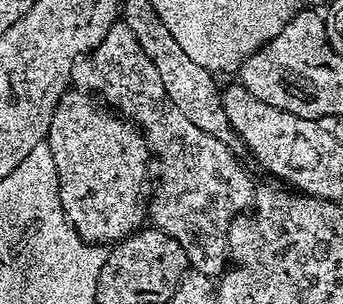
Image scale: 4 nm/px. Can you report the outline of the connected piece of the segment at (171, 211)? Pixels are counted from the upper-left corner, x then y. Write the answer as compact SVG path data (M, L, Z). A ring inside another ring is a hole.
M117 21L109 27L106 37L87 55L76 60L72 66L72 83L81 91L87 91L99 97L113 112L119 113L125 120L131 121L144 137L151 158L154 160L156 188L151 188L152 204L146 207L151 226L159 227L182 247L186 253L191 270L214 279L222 275L226 269L228 258L228 227L236 216L243 215L252 206L254 182L244 172L244 167L232 156L232 147L215 139L210 133L202 133L198 125L190 125L172 102L166 97L158 71L150 65L146 53L142 53L142 45L138 45L138 37L130 33L130 29Z

